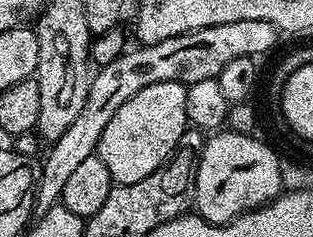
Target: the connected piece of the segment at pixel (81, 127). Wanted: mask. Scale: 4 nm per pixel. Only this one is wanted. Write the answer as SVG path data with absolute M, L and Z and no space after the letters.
M232 21L189 31L180 37L168 37L168 41L160 41L156 45L135 46L135 51L127 49L108 65L98 67L90 80L88 101L84 101L84 109L80 109L76 121L72 121L72 126L64 133L64 137L49 144L50 152L47 153L42 167L40 163L40 170L36 175L34 215L48 213L48 209L52 209L61 200L68 176L83 163L84 157L97 152L98 142L108 121L112 121L116 109L120 109L120 105L124 105L128 97L134 97L140 89L152 83L169 79L176 79L187 85L202 83L205 79L217 80L228 61L236 61L236 57L245 55L266 55L277 45L278 38L278 28L268 21Z

